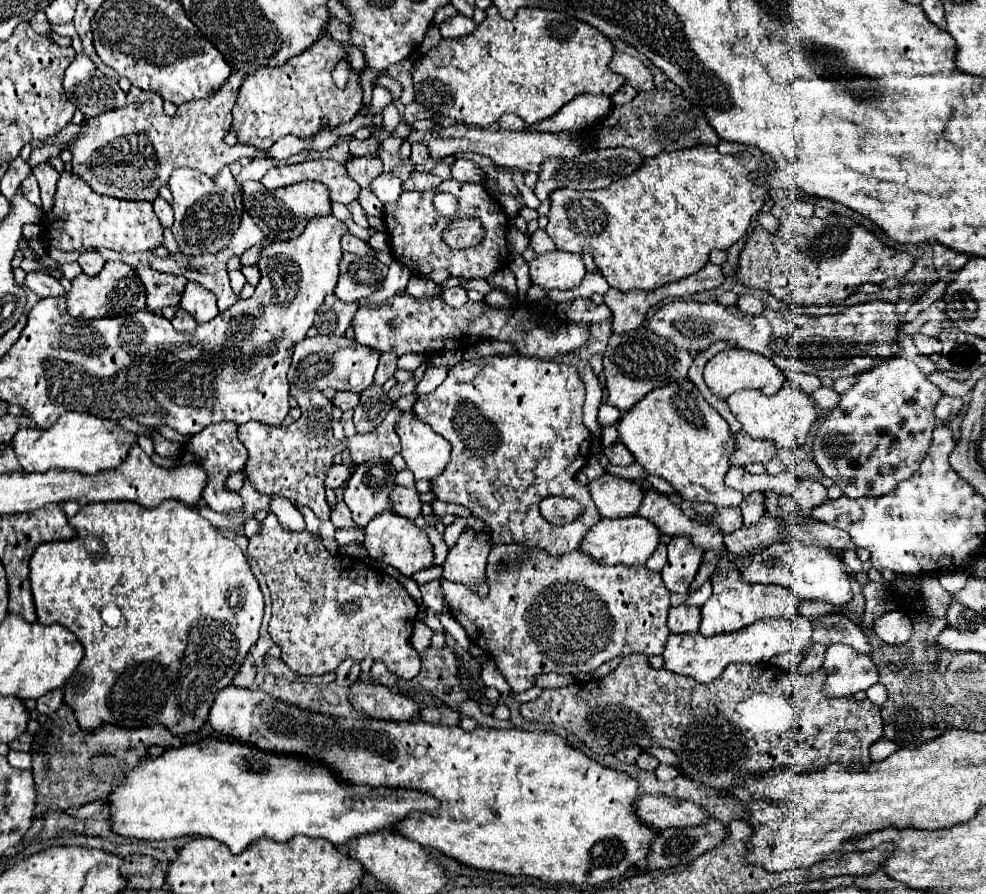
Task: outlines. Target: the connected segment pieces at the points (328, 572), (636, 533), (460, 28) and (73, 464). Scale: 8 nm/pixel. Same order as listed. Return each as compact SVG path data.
M267 514L261 522L261 532L249 538L247 552L257 560L273 602L273 616L269 622L269 636L281 646L281 660L301 676L321 676L337 670L345 658L363 660L365 656L381 660L393 674L403 680L411 680L419 674L419 654L411 646L409 638L417 618L417 604L405 592L405 588L385 572L367 568L363 562L355 562L349 556L329 554L321 536L311 532L293 532L279 524L275 514Z
M601 518L581 540L579 550L589 556L593 562L601 566L615 566L615 564L645 564L645 560L653 554L653 550L659 544L659 534L653 522L645 522L645 518L617 518L617 520L607 520Z
M461 14L445 20L439 26L441 38L463 38L463 36L469 36L469 32L473 32L473 30L475 30L475 22L471 18L461 16Z
M65 412L53 424L49 430L19 430L13 440L11 448L23 466L25 472L45 472L49 468L67 468L67 470L77 470L85 474L97 474L99 470L107 470L113 466L119 466L133 444L139 444L139 448L147 454L153 456L153 442L147 436L137 436L127 430L123 430L117 422L97 418L91 414L81 414L81 412Z

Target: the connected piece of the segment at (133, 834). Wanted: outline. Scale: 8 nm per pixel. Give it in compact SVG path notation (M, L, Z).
M199 738L177 748L169 748L159 758L139 762L125 776L123 784L107 796L107 806L111 812L111 832L117 836L137 840L165 840L189 834L207 836L225 842L233 854L241 854L241 850L257 838L285 842L297 834L323 838L333 846L341 846L353 836L389 830L393 822L401 820L409 812L433 812L437 810L437 800L415 790L341 784L333 772L319 764L311 764L309 760L265 754L219 738Z

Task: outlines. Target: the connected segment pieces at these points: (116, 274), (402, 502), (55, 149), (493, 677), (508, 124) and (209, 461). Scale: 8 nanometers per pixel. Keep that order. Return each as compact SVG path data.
M105 262L101 274L87 276L79 274L75 280L71 280L73 288L67 294L67 310L75 318L105 318L105 316L125 316L135 314L145 308L145 286L139 280L133 266L125 262Z
M395 484L391 490L391 504L393 504L395 514L409 518L409 520L415 520L421 512L419 492L415 488L405 488L405 486Z
M44 144L40 147L35 147L27 160L27 163L33 168L40 163L47 162L52 156L59 156L62 149L67 149L67 146Z
M487 656L485 662L483 662L481 678L483 678L485 686L497 688L501 694L511 694L511 688L509 688L509 684L507 684L507 680L505 680L503 674L499 672L499 668L497 668L497 664L495 664L495 660L493 660L491 656Z
M507 112L507 114L501 116L499 126L501 126L501 130L523 130L525 128L525 124L521 122L521 118L517 118L517 114L511 114L511 112Z
M221 422L221 424L207 426L205 430L201 430L199 434L195 434L189 440L187 450L193 450L195 460L207 470L207 488L203 490L203 500L207 502L207 506L215 512L241 512L243 510L241 496L237 492L225 490L225 478L231 472L239 472L247 462L247 450L237 440L237 424L235 422Z

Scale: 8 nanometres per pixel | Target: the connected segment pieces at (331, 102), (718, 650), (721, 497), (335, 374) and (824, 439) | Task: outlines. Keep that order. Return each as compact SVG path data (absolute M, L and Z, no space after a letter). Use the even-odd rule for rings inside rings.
M325 36L301 56L289 60L287 66L263 68L259 72L247 74L233 106L231 132L237 136L239 144L247 144L257 150L269 150L279 138L287 134L295 134L301 140L315 138L321 132L323 120L327 120L331 130L353 120L361 110L359 74L353 72L345 88L337 88L331 76L333 68L345 58L349 58L345 46L335 42L331 36Z
M775 618L755 622L753 626L747 626L745 630L739 630L739 632L733 632L727 636L719 634L713 638L705 638L699 632L683 634L683 636L669 634L667 642L665 642L665 652L663 652L663 660L665 660L663 668L669 672L675 672L675 674L681 674L681 676L689 676L701 684L709 684L721 676L721 672L727 668L727 664L767 662L769 658L783 654L783 652L801 652L807 644L809 644L807 628L803 630L791 620L775 620Z
M691 380L649 392L621 416L617 430L619 440L633 454L635 462L641 464L645 472L665 478L683 500L709 502L715 506L741 504L743 494L723 484L723 476L729 470L729 456L735 448L729 424L705 402Z
M315 336L305 338L295 346L293 364L289 368L289 382L299 390L349 390L361 394L369 384L373 384L373 376L379 364L381 352L363 346L345 336Z
M891 358L857 376L855 384L839 396L839 402L823 418L813 424L813 462L823 476L831 478L847 498L879 498L895 490L901 480L911 478L931 446L931 432L937 426L933 408L941 398L941 390L907 358ZM863 380L873 380L863 394Z

